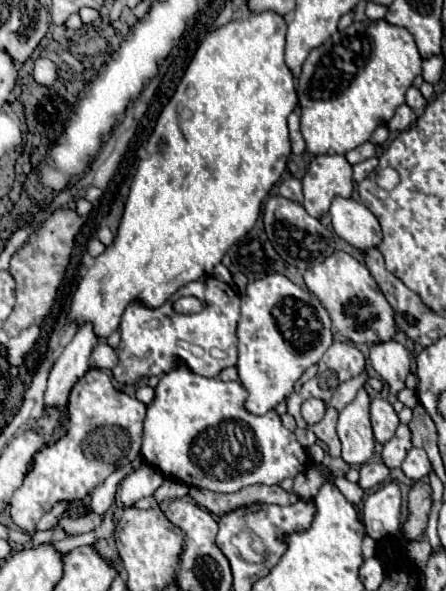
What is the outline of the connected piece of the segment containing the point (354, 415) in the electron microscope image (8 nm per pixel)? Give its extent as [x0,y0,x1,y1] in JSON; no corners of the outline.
[337,389,375,465]

